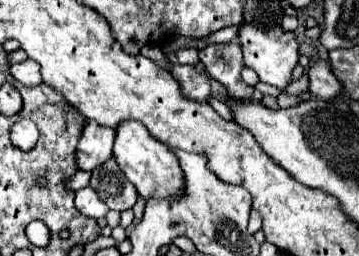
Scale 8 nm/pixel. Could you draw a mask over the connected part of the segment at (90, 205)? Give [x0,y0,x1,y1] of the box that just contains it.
[74,186,108,220]

